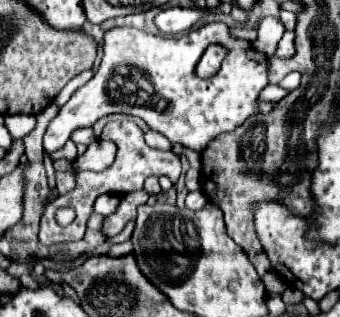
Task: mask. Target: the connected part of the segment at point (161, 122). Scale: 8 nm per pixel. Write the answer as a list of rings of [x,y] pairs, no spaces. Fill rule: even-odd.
[[[209,22],[203,24],[199,30],[193,30],[189,34],[177,36],[155,36],[137,28],[113,28],[105,32],[103,38],[103,60],[99,70],[95,72],[93,80],[89,80],[85,86],[77,88],[75,94],[69,98],[67,104],[61,106],[59,114],[51,120],[45,136],[43,136],[43,146],[45,152],[51,154],[63,148],[63,144],[69,140],[73,130],[77,128],[93,128],[93,124],[109,114],[129,114],[145,120],[145,124],[167,136],[171,142],[177,142],[189,150],[203,152],[207,142],[217,138],[223,132],[233,132],[237,126],[247,122],[255,114],[267,114],[273,110],[275,102],[263,102],[259,98],[261,90],[269,84],[267,80],[267,68],[269,68],[269,58],[263,52],[257,52],[251,42],[247,40],[237,40],[229,34],[227,24],[223,22]],[[219,44],[225,46],[229,56],[223,60],[221,70],[213,78],[199,78],[195,74],[195,66],[201,60],[201,54],[207,50],[207,46]]]

